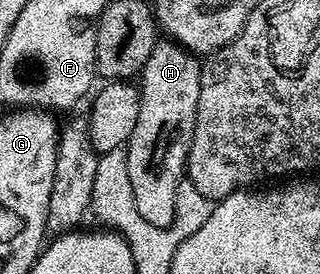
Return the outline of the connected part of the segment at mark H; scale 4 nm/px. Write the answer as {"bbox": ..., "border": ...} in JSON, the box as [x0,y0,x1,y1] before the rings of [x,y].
{"bbox":[124,37,202,227],"border":[[[165,37],[154,44],[152,53],[148,53],[148,61],[144,61],[140,72],[140,117],[136,117],[136,129],[132,129],[132,137],[124,145],[128,181],[132,185],[132,197],[136,201],[136,209],[148,225],[168,227],[176,213],[176,193],[184,182],[186,175],[186,158],[190,155],[190,142],[194,136],[194,122],[200,101],[200,77],[202,63],[199,56]]]}

